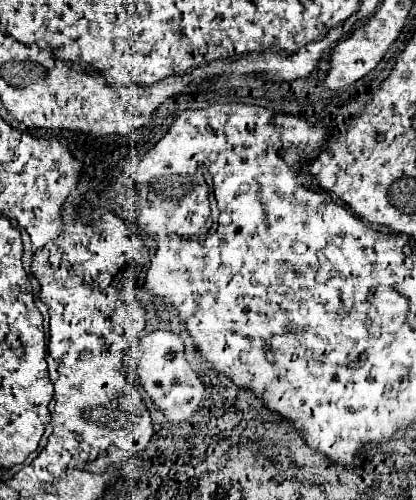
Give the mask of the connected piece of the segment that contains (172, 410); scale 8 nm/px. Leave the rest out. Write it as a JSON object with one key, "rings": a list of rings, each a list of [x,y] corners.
{"rings":[[[154,331],[140,339],[140,351],[142,353],[138,359],[138,377],[144,391],[154,399],[158,409],[166,413],[170,423],[186,421],[202,401],[204,385],[184,359],[182,339],[168,331]]]}

